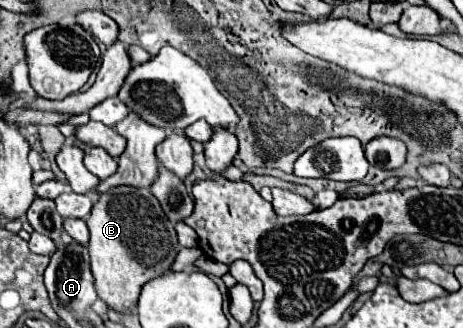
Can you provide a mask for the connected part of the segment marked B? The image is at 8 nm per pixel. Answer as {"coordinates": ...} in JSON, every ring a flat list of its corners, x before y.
{"coordinates":[[111,188,97,198,85,222,91,230,89,256,97,296,117,312,135,306,141,286,169,270,181,248,173,224,149,188]]}

